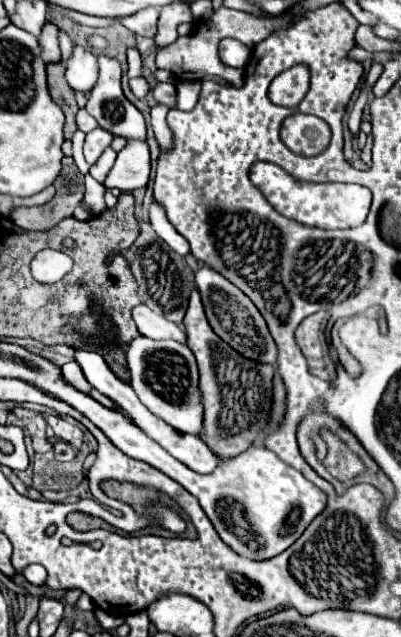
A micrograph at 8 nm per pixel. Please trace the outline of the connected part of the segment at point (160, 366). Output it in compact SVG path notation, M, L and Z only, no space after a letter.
M136 337L126 349L132 387L140 401L160 419L182 433L202 435L202 389L198 389L198 363L194 353L178 341Z

